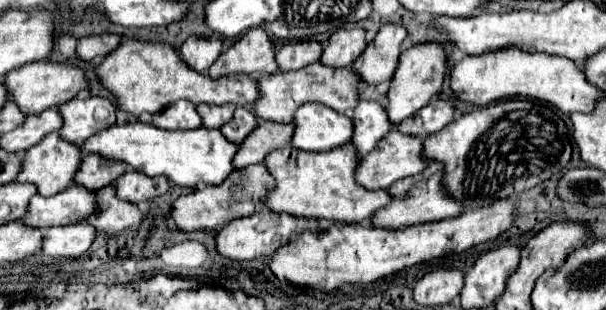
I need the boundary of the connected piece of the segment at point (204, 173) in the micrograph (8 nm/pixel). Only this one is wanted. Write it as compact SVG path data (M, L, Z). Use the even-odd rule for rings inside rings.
M141 121L103 129L99 135L93 135L79 145L79 149L83 153L97 153L109 161L125 163L131 171L139 171L147 177L165 175L169 183L187 189L221 183L233 171L231 159L237 153L237 145L229 143L219 129L199 127L193 131L165 131Z

